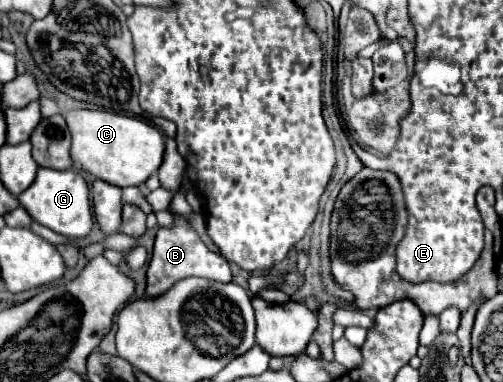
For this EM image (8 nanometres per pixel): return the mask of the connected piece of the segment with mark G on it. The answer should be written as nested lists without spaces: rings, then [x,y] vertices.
[[[39,168],[31,188],[27,188],[27,192],[23,192],[19,196],[19,204],[29,212],[29,216],[35,222],[39,222],[67,238],[85,238],[93,226],[87,182],[83,180],[81,174],[77,174],[73,170]]]

